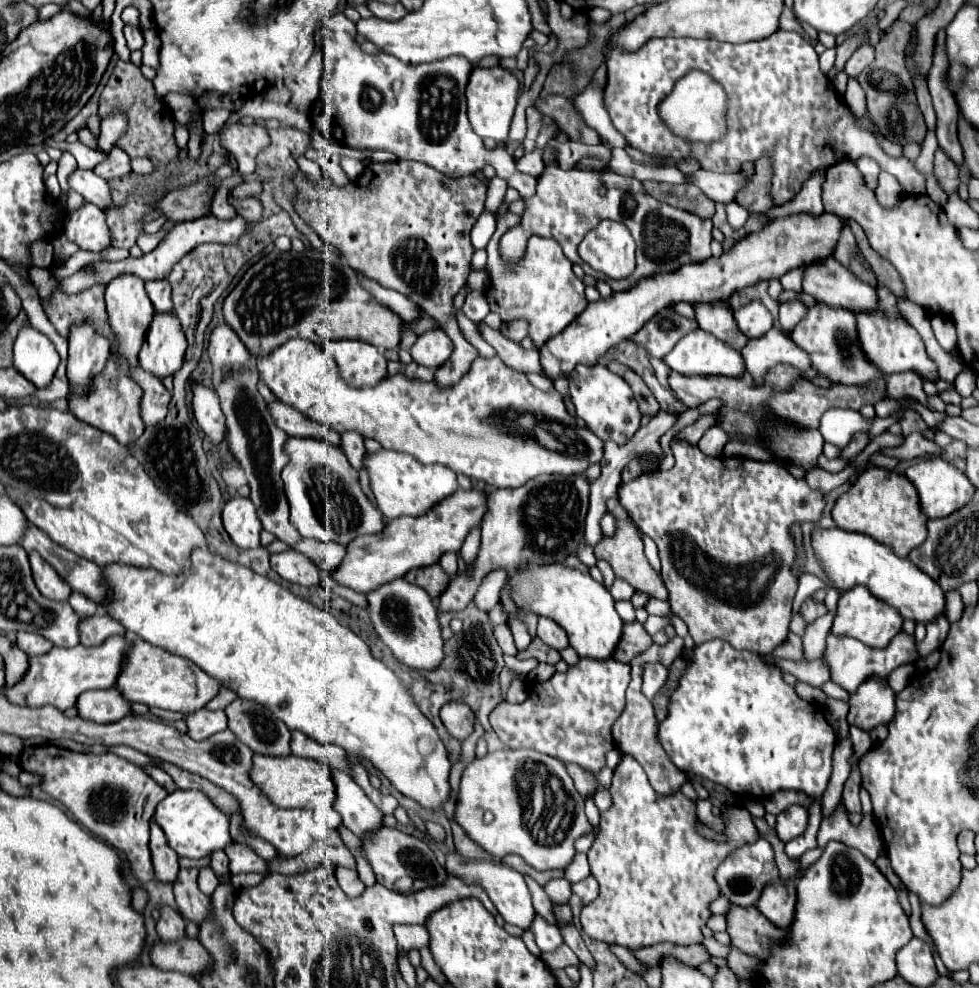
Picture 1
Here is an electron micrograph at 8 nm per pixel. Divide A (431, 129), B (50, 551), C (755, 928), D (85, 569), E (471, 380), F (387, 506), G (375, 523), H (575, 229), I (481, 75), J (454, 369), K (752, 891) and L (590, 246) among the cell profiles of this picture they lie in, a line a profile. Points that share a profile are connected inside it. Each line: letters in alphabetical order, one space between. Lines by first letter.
A
B D
C
E
F
G
H
I
J
K
L

